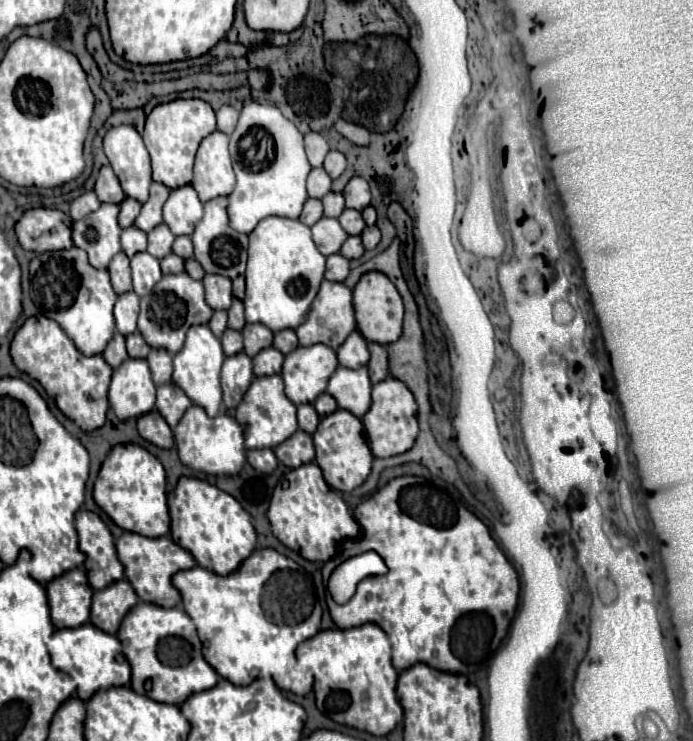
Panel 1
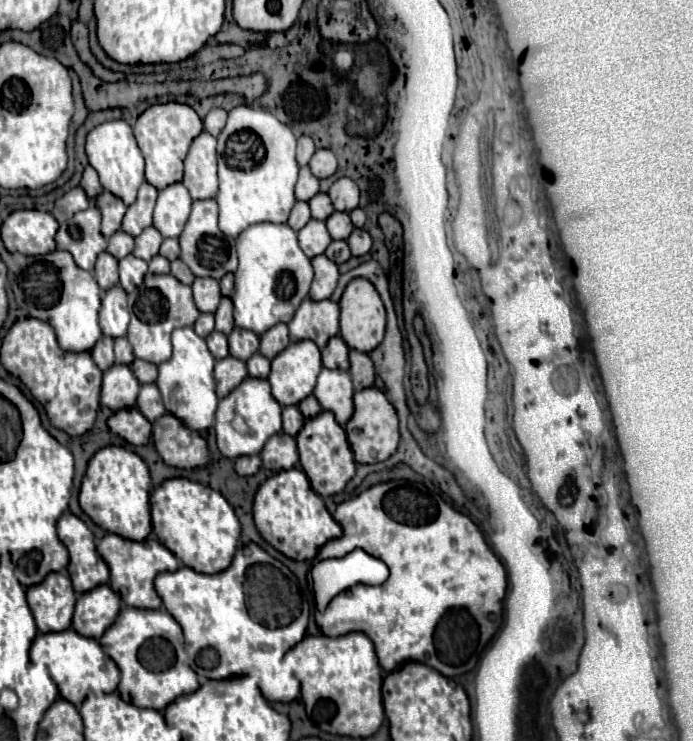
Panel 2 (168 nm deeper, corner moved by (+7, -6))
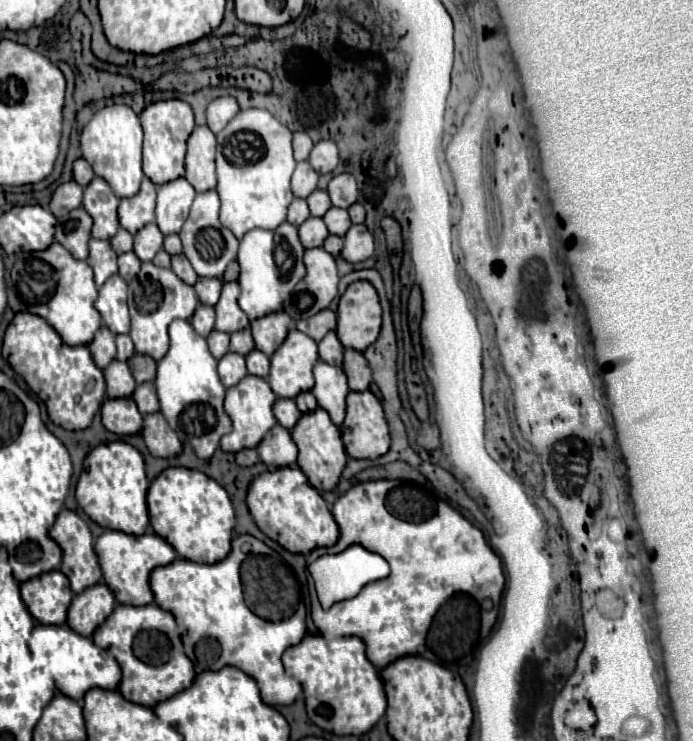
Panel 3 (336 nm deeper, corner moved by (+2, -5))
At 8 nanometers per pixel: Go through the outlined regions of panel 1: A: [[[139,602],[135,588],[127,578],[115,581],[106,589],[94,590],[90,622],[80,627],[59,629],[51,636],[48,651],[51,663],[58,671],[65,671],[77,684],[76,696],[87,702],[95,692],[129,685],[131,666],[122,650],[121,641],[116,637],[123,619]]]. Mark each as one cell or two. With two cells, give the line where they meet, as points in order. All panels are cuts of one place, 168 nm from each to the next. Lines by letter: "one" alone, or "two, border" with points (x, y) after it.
A: two, border (89, 622), (105, 632), (115, 635)

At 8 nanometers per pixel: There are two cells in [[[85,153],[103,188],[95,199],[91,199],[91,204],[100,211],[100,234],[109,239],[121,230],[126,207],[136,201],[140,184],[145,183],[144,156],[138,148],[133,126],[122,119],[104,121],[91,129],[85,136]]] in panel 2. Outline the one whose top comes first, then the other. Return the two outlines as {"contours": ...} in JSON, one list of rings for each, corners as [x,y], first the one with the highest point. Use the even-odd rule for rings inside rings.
{"contours":[[[[122,119],[96,125],[85,136],[85,153],[88,164],[98,173],[103,190],[122,199],[124,205],[132,205],[136,201],[140,184],[145,183],[145,160],[138,148],[133,126]]],[[[102,190],[95,199],[91,199],[91,204],[100,211],[100,234],[104,238],[109,239],[116,234],[116,231],[121,230],[122,218],[124,218],[127,207],[122,199],[110,191]]]]}

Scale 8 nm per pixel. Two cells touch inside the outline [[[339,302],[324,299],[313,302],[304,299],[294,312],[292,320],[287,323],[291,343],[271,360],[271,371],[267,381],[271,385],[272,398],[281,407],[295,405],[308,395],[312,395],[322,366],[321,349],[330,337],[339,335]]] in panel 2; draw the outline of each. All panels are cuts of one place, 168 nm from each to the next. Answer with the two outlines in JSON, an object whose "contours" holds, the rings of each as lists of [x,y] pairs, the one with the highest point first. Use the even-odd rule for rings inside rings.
{"contours":[[[[304,299],[287,323],[291,342],[309,339],[321,350],[330,337],[339,335],[339,315],[339,302]]],[[[309,339],[291,342],[271,360],[271,371],[267,381],[271,385],[272,398],[280,403],[281,407],[295,405],[308,395],[312,395],[317,377],[322,368],[321,350]]]]}

